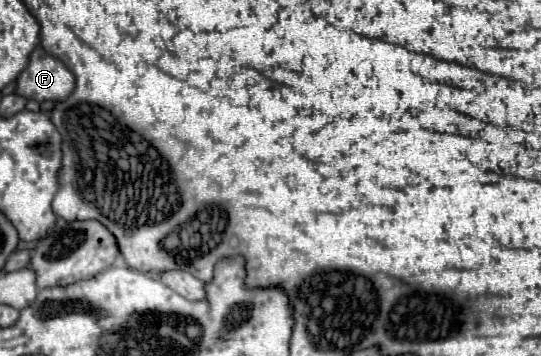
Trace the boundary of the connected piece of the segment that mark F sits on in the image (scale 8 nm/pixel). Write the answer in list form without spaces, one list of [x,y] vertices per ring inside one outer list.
[[[42,46],[32,50],[28,66],[16,80],[16,94],[38,102],[62,100],[72,92],[72,88],[72,72],[58,58],[46,54]]]

